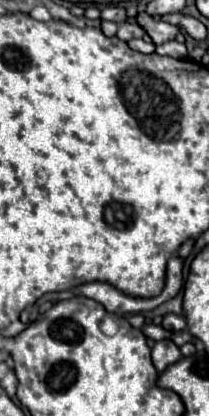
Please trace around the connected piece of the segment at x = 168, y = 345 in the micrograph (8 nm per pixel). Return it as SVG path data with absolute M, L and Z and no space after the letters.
M160 340L152 348L152 360L158 372L164 372L170 364L178 362L180 358L182 358L182 352L172 340Z

